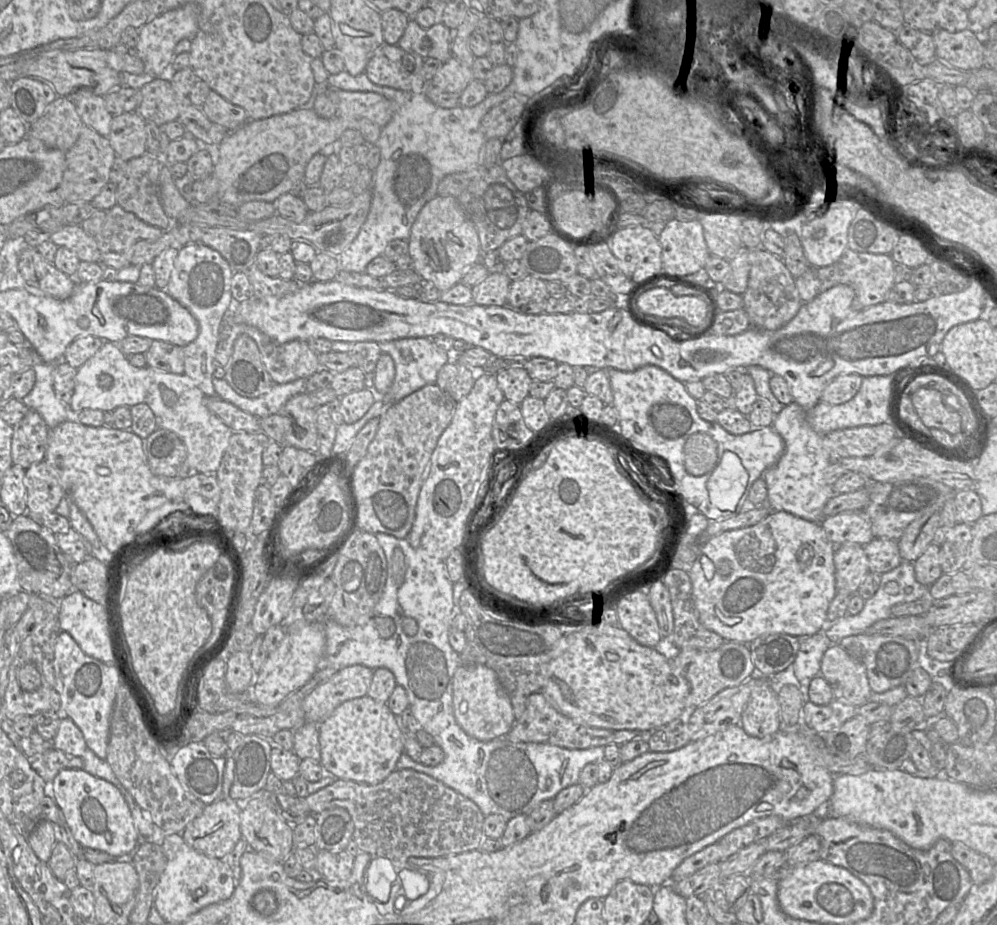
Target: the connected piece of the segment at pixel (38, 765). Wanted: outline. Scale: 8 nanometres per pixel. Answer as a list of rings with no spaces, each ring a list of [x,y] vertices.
[[[54,747],[31,760],[32,768],[49,785],[62,769],[82,769],[81,756],[73,756]]]

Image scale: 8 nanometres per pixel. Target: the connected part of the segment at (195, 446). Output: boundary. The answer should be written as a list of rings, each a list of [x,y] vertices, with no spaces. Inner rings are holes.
[[[105,342],[101,349],[77,369],[75,388],[68,405],[73,414],[84,409],[103,412],[117,407],[144,403],[153,411],[157,426],[178,435],[186,446],[188,464],[201,474],[215,474],[233,433],[205,405],[205,394],[183,374],[163,372],[151,367],[138,368],[129,363],[118,345]]]

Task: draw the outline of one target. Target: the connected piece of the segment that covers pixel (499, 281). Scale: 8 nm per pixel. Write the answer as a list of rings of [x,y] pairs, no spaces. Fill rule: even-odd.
[[[490,273],[472,287],[473,303],[483,306],[506,306],[511,283],[505,273]]]

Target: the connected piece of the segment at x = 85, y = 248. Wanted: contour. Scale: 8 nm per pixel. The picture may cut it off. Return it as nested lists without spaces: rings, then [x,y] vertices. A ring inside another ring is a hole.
[[[65,225],[51,233],[48,240],[58,247],[74,252],[80,261],[100,263],[101,254],[96,240],[88,235],[80,225]]]

